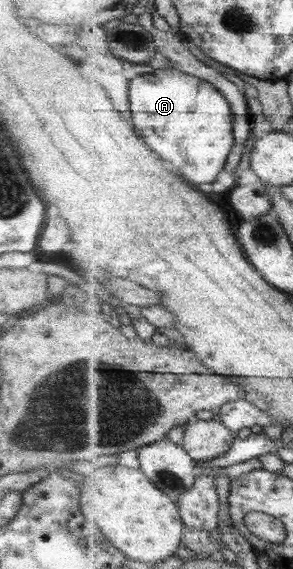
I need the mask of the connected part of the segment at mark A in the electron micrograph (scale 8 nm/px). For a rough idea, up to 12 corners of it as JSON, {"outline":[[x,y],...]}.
{"outline":[[173,66],[131,79],[137,132],[196,187],[217,182],[236,116]]}

